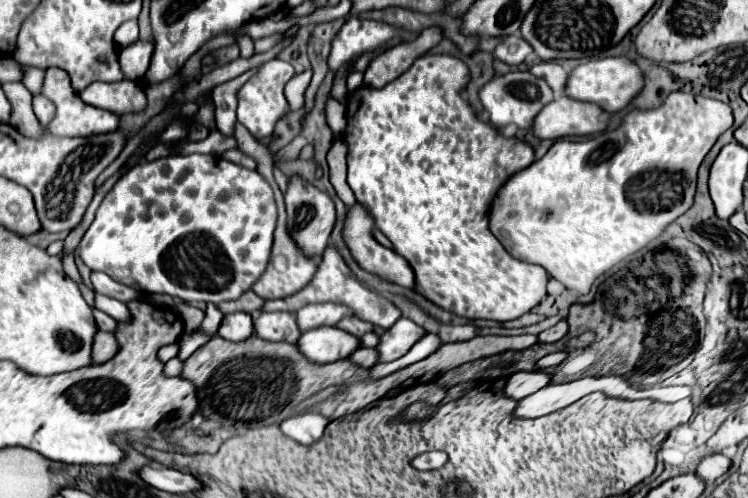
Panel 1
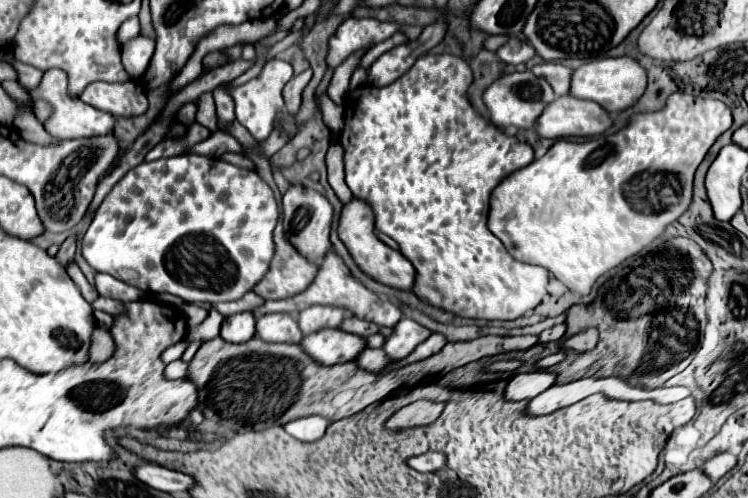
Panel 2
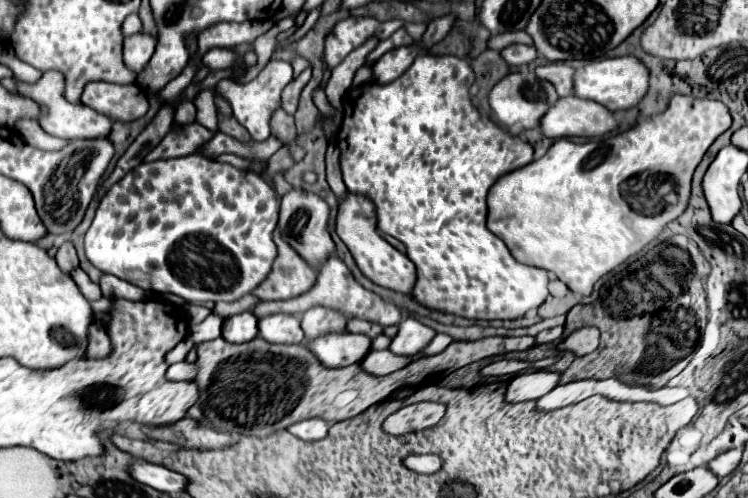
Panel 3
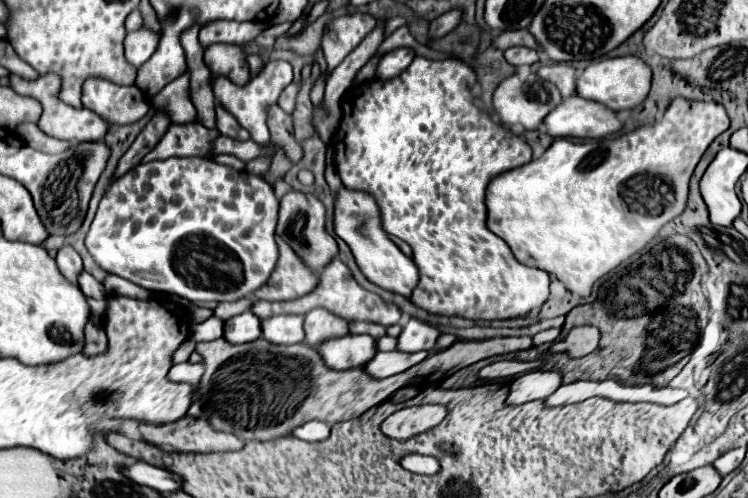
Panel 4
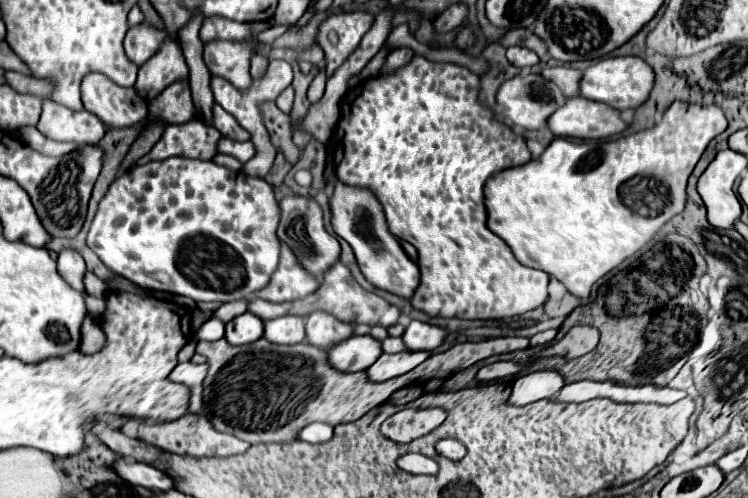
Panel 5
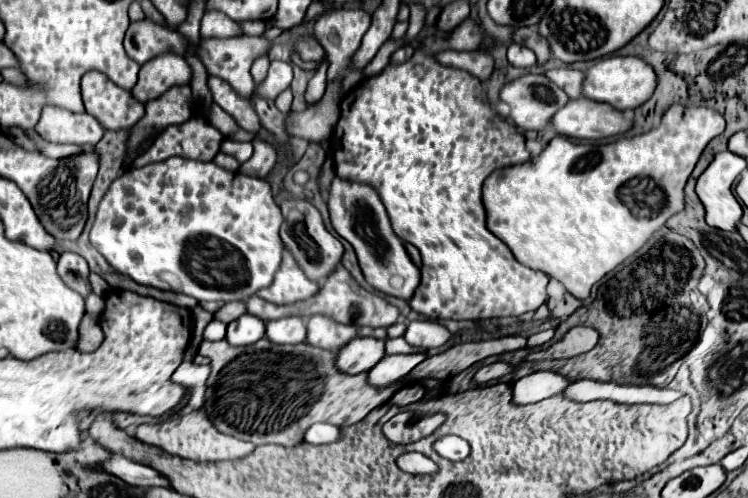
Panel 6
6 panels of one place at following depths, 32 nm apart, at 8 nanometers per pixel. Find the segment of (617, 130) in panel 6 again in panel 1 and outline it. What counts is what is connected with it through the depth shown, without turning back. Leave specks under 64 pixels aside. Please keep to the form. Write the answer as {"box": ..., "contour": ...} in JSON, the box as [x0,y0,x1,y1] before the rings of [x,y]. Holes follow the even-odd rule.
{"box":[534,96,608,138],"contour":[[[558,96],[554,102],[542,108],[534,120],[534,134],[538,138],[564,138],[564,136],[590,136],[608,128],[606,112],[592,104]]]}

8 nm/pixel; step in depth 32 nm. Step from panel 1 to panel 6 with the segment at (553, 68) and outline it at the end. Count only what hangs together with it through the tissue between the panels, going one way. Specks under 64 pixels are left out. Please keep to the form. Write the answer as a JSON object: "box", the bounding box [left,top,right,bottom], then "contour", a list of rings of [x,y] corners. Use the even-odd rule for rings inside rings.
{"box":[546,68,584,98],"contour":[[[558,68],[558,70],[548,70],[546,76],[560,86],[568,96],[572,98],[580,98],[582,96],[582,82],[584,82],[584,74],[580,70],[572,70],[572,68]]]}

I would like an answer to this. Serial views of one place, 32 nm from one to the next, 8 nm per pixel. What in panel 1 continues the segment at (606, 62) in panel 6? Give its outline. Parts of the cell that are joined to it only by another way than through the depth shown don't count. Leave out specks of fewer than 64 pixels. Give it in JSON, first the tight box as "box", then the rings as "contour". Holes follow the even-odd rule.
{"box":[566,56,644,112],"contour":[[[626,56],[620,58],[596,58],[586,64],[576,66],[570,72],[566,96],[582,102],[594,102],[606,112],[620,112],[624,110],[644,88],[644,74],[642,70]]]}

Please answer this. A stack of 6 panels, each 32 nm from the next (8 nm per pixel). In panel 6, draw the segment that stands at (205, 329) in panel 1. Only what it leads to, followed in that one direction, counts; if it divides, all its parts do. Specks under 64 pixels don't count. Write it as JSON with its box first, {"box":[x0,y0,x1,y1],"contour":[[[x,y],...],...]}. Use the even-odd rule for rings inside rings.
{"box":[204,320,226,340],"contour":[[[212,320],[212,324],[208,324],[208,330],[204,330],[204,338],[206,340],[224,340],[226,336],[226,324]]]}

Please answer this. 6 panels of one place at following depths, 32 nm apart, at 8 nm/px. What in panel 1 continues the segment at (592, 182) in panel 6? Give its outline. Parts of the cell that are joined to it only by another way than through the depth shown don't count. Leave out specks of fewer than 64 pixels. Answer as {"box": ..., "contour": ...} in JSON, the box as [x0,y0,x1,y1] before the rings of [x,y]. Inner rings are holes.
{"box":[490,92,732,294],"contour":[[[672,92],[660,108],[634,110],[614,132],[584,142],[556,140],[532,166],[510,176],[492,200],[490,230],[518,260],[540,264],[578,294],[588,294],[594,278],[656,240],[694,200],[696,172],[718,136],[732,126],[728,104],[686,92]]]}

